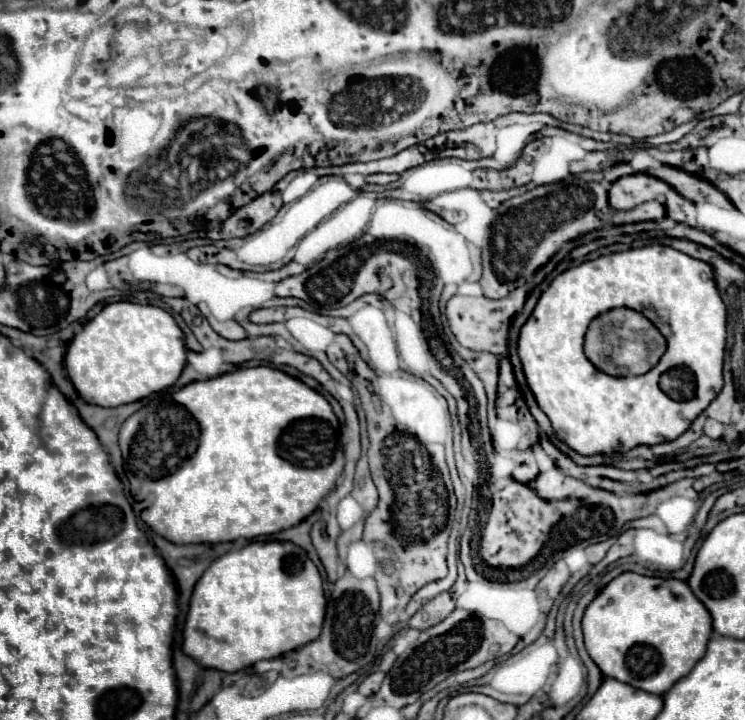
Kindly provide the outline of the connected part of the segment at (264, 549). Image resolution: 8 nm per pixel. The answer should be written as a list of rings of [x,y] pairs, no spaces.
[[[290,541],[248,543],[238,551],[230,551],[216,559],[196,583],[190,599],[190,611],[184,625],[184,653],[204,667],[220,671],[240,671],[256,661],[274,659],[296,647],[302,647],[320,637],[324,621],[326,597],[322,577],[308,553]]]

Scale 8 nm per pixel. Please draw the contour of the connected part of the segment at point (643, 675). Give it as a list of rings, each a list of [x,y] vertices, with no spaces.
[[[622,573],[588,605],[582,631],[590,657],[606,677],[664,695],[704,657],[712,621],[708,609],[694,597],[686,581]]]

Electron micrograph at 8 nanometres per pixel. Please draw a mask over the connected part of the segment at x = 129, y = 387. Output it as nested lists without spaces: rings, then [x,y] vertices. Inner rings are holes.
[[[118,301],[106,305],[68,343],[66,371],[86,403],[118,407],[172,387],[186,365],[184,333],[174,317],[154,305]]]

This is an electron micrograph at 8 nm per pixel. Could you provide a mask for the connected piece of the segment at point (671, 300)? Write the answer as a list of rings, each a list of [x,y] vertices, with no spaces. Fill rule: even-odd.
[[[648,245],[640,249],[628,249],[620,253],[602,255],[592,261],[584,261],[564,273],[560,273],[550,287],[538,299],[538,305],[526,325],[520,331],[518,355],[524,367],[526,381],[540,405],[540,409],[552,421],[552,427],[560,441],[580,455],[596,453],[624,453],[638,445],[658,445],[678,439],[692,421],[710,405],[710,401],[722,389],[722,365],[726,349],[726,307],[716,289],[714,271],[708,263],[694,259],[674,247]],[[614,307],[634,307],[644,313],[658,331],[666,337],[668,349],[654,369],[638,377],[612,377],[598,371],[584,355],[584,335],[590,321]],[[672,367],[688,367],[696,375],[696,397],[690,401],[672,401],[660,391],[658,379]]]

